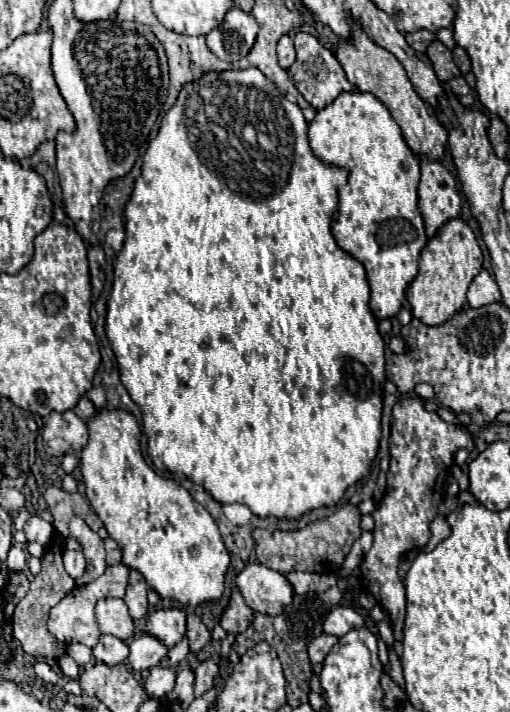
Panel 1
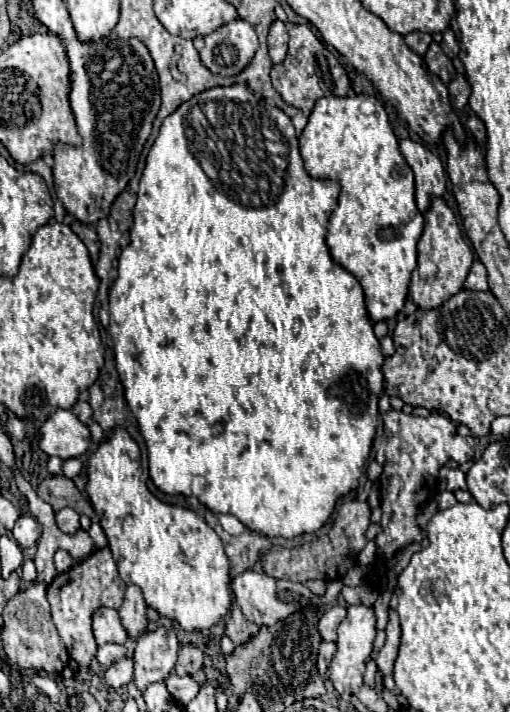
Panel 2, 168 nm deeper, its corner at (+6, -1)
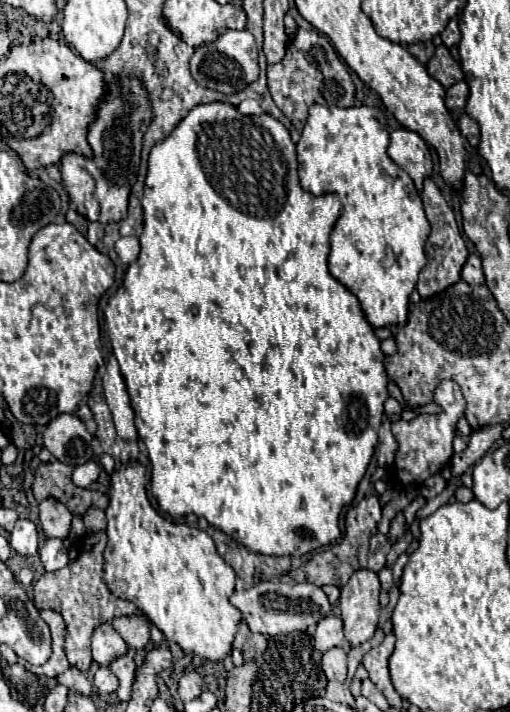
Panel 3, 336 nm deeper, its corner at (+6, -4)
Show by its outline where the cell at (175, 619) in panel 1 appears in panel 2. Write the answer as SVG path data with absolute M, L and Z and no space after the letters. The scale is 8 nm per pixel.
M160 624L152 632L138 636L138 646L134 652L134 682L144 690L152 682L162 682L172 672L178 658L178 638L170 624Z

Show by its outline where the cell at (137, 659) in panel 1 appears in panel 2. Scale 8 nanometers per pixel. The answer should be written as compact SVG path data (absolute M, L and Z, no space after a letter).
M124 658L120 662L116 662L114 666L110 666L104 674L106 682L112 686L112 688L122 688L126 686L134 676L134 658Z

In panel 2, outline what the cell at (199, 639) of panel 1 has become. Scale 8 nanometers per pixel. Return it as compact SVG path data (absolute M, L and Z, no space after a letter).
M182 644L178 662L176 662L176 674L180 674L180 676L196 674L202 668L202 660L204 660L204 652L198 646Z

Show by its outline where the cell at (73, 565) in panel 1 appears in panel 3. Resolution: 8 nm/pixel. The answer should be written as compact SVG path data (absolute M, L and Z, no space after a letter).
M48 539L44 547L40 549L40 559L46 571L56 571L56 569L66 567L68 553L66 553L62 539Z

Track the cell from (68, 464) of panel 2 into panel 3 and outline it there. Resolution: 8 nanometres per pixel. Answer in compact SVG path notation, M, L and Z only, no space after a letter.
M90 461L90 463L84 463L82 467L76 467L74 473L72 473L72 481L78 485L78 487L88 487L90 483L94 483L100 475L100 465Z

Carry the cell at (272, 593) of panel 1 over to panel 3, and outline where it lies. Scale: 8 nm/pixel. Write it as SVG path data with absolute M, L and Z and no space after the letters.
M262 581L246 591L234 591L230 603L242 613L244 621L248 623L252 633L262 635L288 635L294 631L306 631L310 625L316 625L324 619L332 607L328 603L326 593L312 583L286 583L286 581Z

